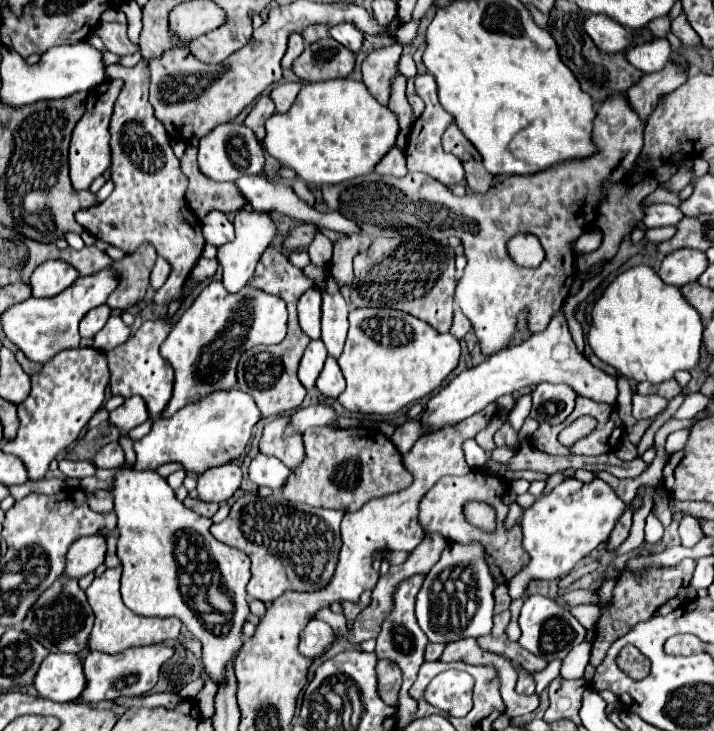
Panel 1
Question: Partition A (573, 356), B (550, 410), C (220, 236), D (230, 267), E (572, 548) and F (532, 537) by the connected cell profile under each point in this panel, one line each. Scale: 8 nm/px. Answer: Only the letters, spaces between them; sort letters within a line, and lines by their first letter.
A
B
C
D
E F

